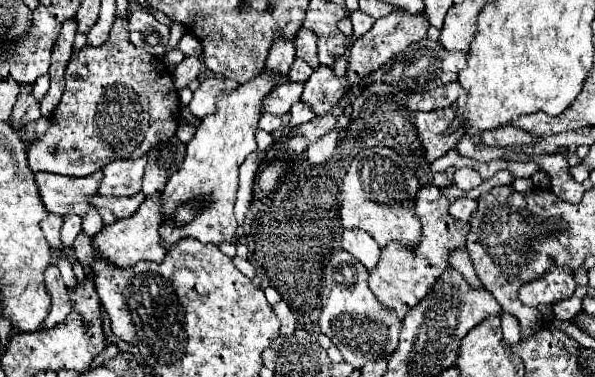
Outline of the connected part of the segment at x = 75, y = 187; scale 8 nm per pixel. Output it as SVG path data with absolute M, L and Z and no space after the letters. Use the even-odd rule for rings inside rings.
M96 171L88 177L66 177L56 173L34 173L40 199L50 213L58 215L80 215L84 217L88 211L86 197L94 197L98 193L98 183L102 181L102 171Z

